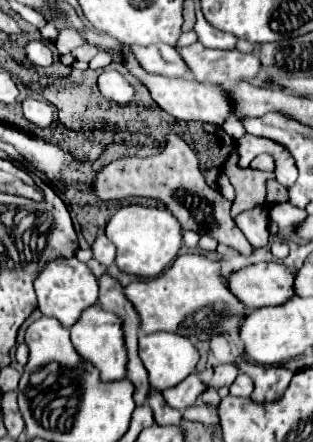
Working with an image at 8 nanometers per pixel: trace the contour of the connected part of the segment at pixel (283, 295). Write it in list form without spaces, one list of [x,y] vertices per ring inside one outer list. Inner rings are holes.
[[[253,264],[233,272],[227,286],[233,296],[249,308],[277,306],[293,298],[295,270],[283,264]]]

